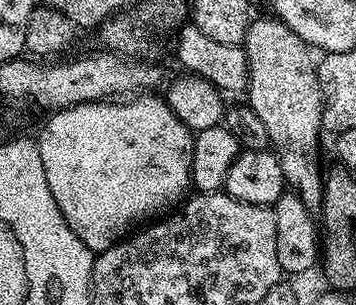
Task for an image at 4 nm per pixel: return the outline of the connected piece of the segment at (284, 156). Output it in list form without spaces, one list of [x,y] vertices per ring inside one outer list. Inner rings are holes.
[[[277,18],[270,20],[251,19],[248,34],[244,41],[248,60],[248,86],[244,96],[250,108],[264,122],[264,130],[268,130],[268,138],[276,153],[280,166],[284,170],[287,185],[311,210],[322,207],[323,169],[318,169],[318,160],[314,155],[318,152],[318,135],[323,135],[322,127],[322,91],[318,81],[318,70],[315,57],[306,43],[295,32],[288,30],[284,22]]]

